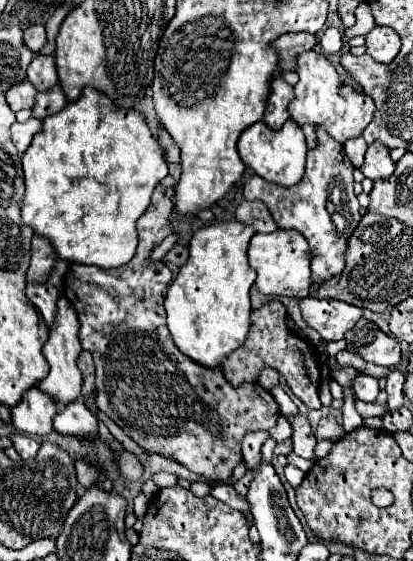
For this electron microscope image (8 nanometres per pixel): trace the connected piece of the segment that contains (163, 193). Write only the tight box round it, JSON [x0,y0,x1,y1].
[64,185,280,481]

